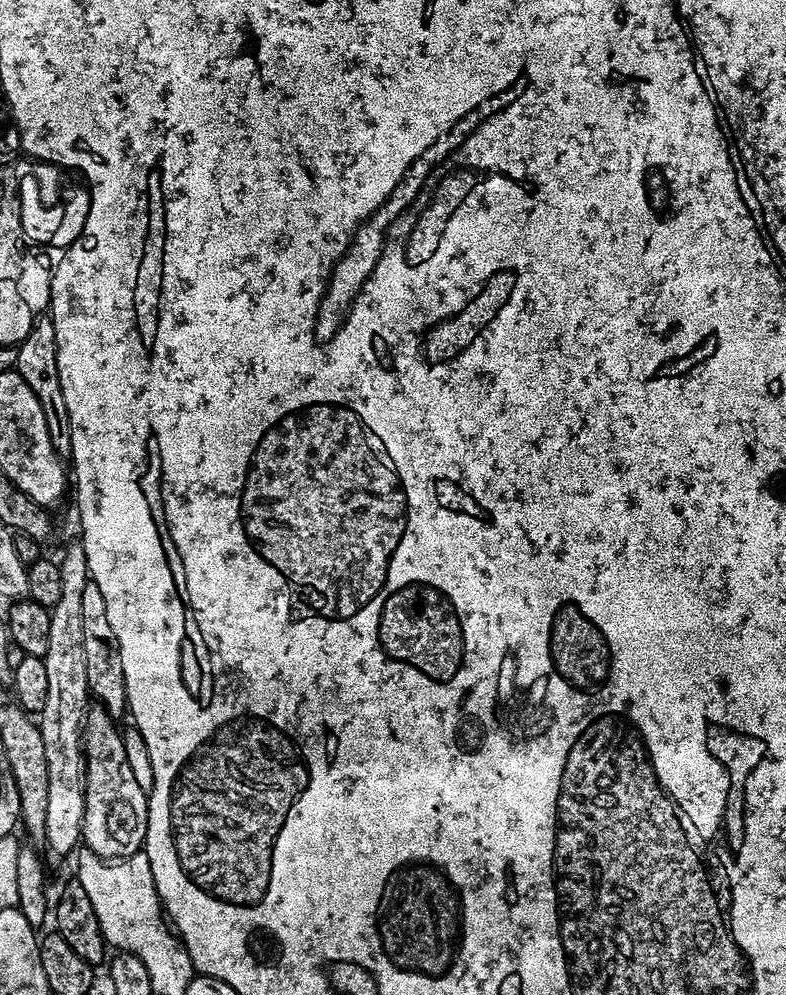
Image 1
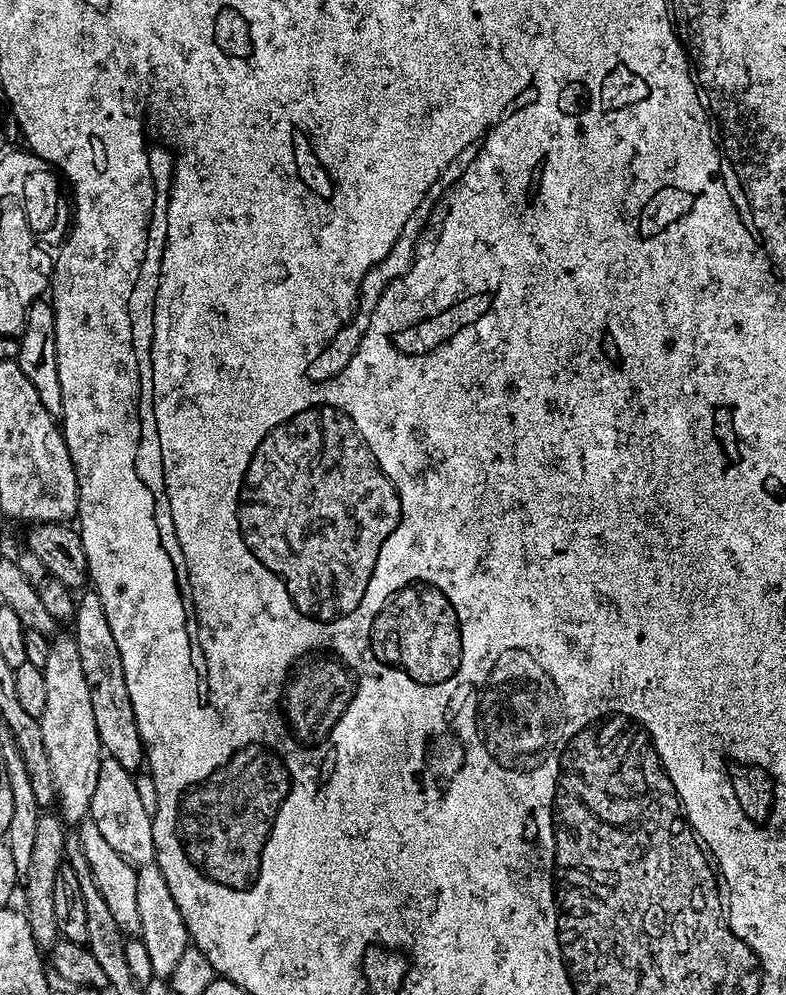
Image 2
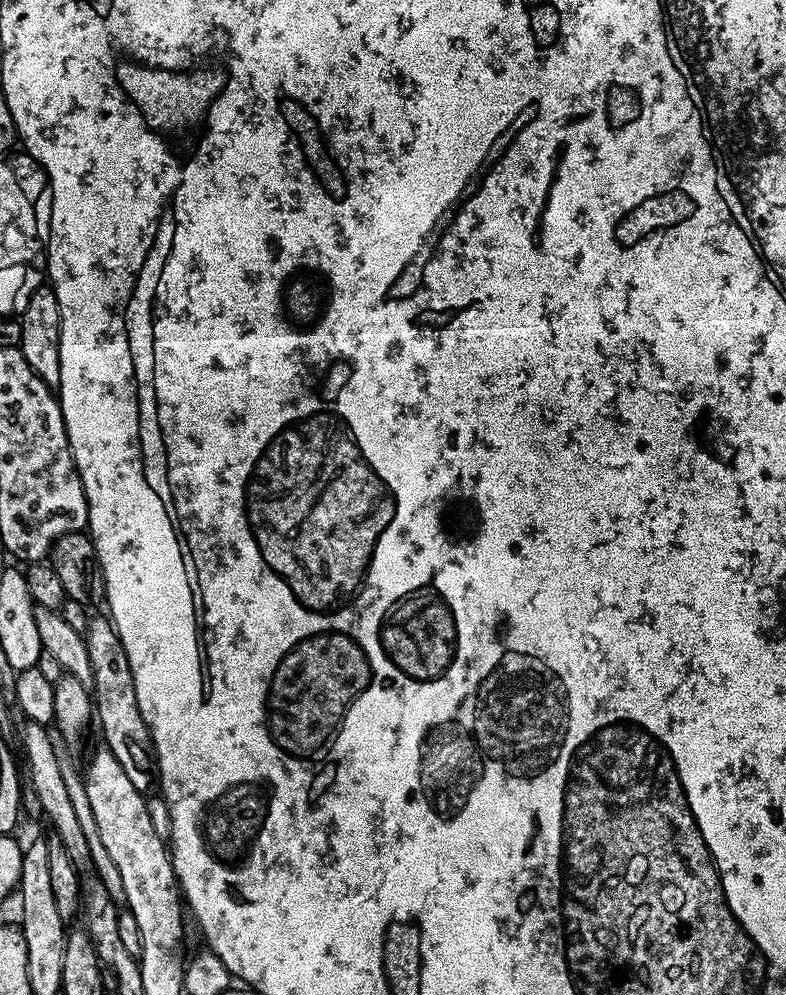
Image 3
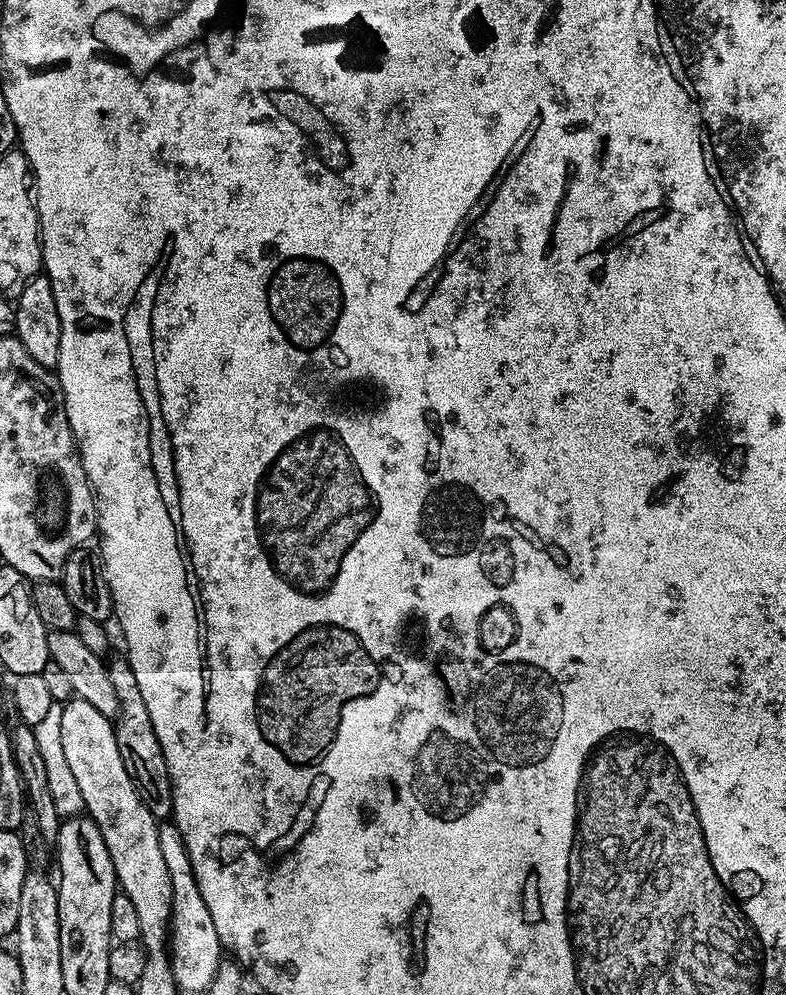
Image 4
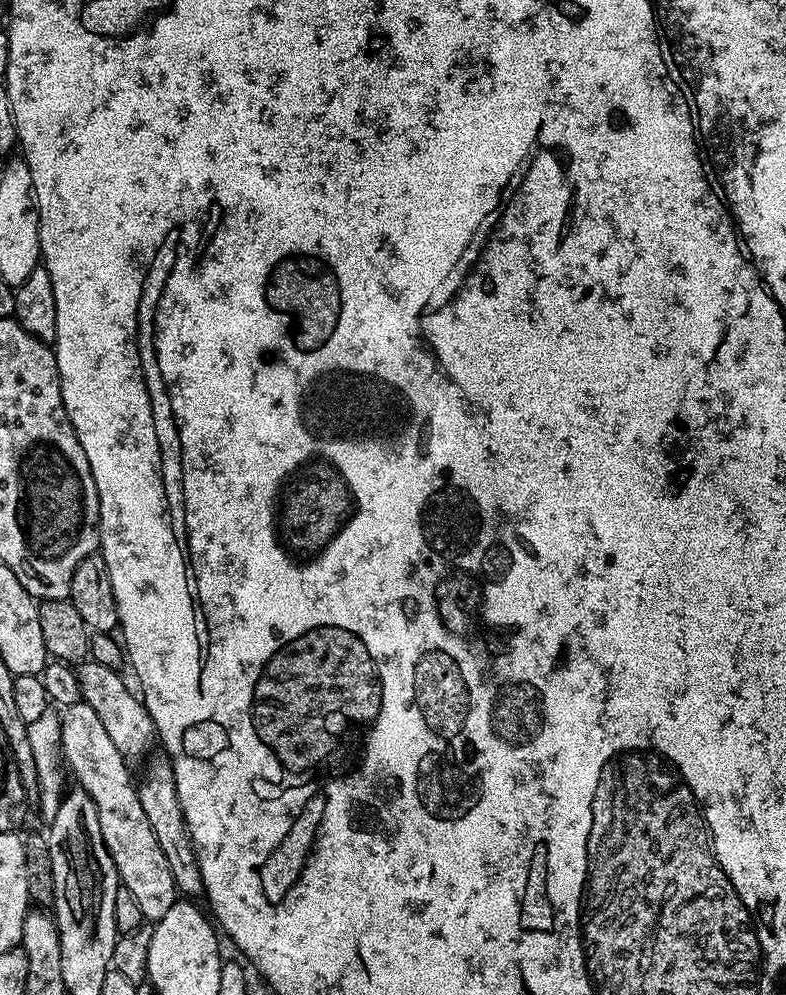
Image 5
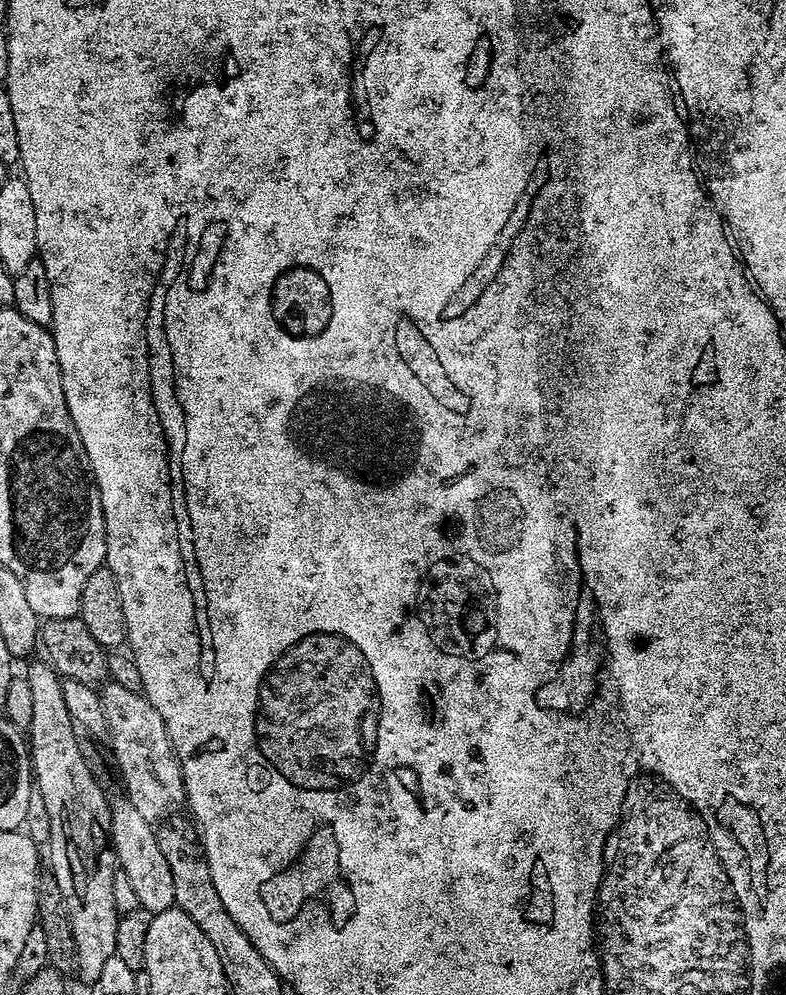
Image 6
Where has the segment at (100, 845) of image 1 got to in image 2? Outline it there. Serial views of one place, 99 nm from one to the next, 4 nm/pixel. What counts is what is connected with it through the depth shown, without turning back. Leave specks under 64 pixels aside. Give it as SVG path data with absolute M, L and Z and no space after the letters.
M111 758L101 759L98 770L98 790L94 790L90 819L98 826L102 838L118 850L138 869L140 878L140 899L148 902L156 895L167 893L162 870L156 865L156 847L152 837L152 816L142 806L142 798L138 798L138 790L133 773L127 772L119 762Z

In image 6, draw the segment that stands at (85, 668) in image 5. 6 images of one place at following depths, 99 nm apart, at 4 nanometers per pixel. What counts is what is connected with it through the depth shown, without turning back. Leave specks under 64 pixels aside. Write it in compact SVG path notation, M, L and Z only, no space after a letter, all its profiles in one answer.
M109 679L99 689L104 725L116 755L116 766L124 779L123 791L134 802L134 810L153 826L167 821L186 804L184 775L180 760L172 751L172 743L166 734L166 722L147 696L134 690L126 690L117 680Z

